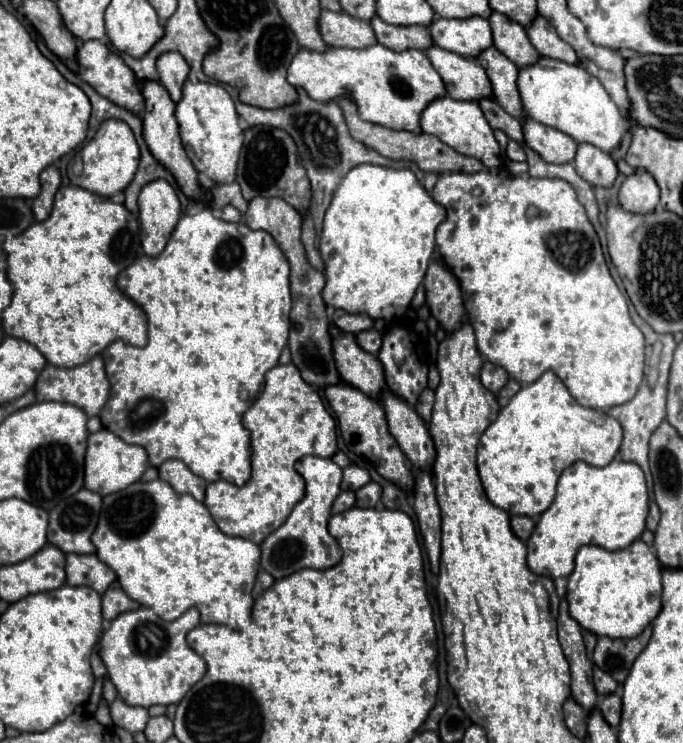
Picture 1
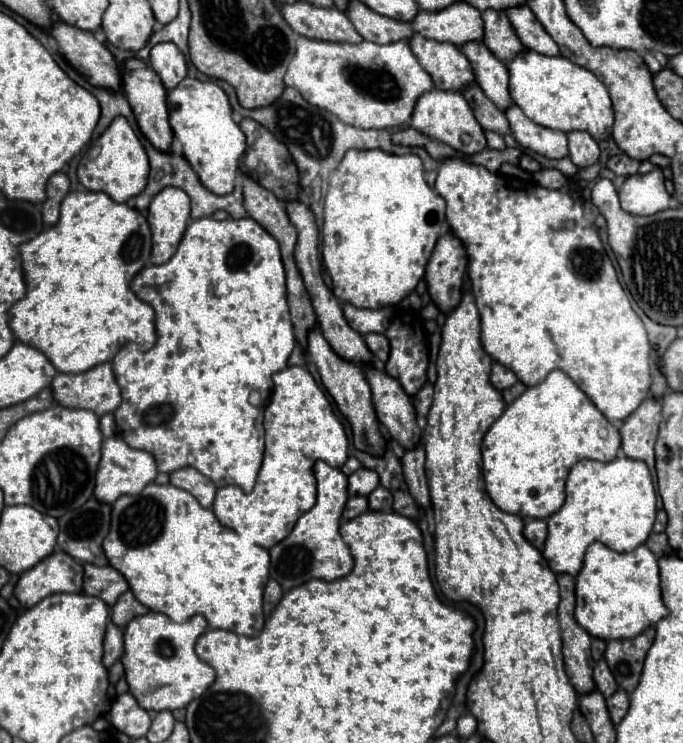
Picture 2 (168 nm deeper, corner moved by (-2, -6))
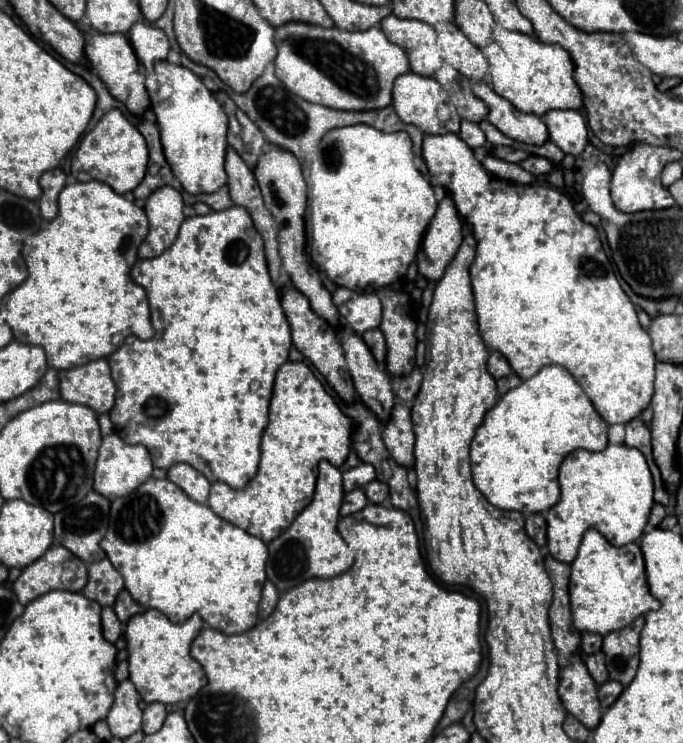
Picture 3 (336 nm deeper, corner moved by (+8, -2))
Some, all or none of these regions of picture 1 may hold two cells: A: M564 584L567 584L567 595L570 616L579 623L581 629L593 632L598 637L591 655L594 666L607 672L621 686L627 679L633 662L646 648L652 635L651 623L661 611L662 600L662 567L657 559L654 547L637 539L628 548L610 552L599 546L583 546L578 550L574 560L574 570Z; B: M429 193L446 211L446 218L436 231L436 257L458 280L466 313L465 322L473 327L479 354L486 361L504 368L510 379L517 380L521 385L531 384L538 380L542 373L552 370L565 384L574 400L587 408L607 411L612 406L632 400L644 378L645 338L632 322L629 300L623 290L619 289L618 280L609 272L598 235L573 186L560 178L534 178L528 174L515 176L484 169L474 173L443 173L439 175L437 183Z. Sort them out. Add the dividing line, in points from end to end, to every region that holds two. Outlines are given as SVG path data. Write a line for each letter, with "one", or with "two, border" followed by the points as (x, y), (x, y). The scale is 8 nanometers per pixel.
A: two, border (650, 625), (648, 624), (635, 637), (598, 637)
B: one

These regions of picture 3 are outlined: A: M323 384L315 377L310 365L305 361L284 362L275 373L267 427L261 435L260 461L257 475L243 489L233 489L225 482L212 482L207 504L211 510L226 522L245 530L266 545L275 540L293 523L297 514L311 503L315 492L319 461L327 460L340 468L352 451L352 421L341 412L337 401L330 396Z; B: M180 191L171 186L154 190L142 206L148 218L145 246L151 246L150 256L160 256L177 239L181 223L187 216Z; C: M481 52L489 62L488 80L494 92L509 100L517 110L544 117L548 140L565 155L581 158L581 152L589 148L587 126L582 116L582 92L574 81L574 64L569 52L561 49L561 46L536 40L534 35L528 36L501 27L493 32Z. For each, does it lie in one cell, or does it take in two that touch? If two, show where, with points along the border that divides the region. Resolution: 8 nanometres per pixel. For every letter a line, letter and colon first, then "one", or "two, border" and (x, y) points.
A: one
B: one
C: two, border (581, 111), (577, 109), (551, 109), (544, 117)

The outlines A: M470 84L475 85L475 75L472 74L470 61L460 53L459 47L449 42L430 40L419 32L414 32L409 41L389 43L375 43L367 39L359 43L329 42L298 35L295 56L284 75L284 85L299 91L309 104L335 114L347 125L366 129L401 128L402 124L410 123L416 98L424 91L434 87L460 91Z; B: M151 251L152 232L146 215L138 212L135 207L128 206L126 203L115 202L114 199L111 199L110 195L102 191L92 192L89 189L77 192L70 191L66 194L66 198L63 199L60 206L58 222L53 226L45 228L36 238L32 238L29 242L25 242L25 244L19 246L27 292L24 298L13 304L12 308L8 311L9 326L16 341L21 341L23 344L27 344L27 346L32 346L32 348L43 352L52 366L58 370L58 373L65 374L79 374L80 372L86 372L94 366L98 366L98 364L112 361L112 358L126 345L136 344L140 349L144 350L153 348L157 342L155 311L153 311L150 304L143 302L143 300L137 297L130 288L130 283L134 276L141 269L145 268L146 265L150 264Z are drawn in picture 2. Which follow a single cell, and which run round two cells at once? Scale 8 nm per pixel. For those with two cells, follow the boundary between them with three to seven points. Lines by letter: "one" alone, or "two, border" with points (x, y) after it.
A: two, border (408, 41), (407, 44), (410, 47), (410, 51), (430, 77), (434, 86)
B: one

